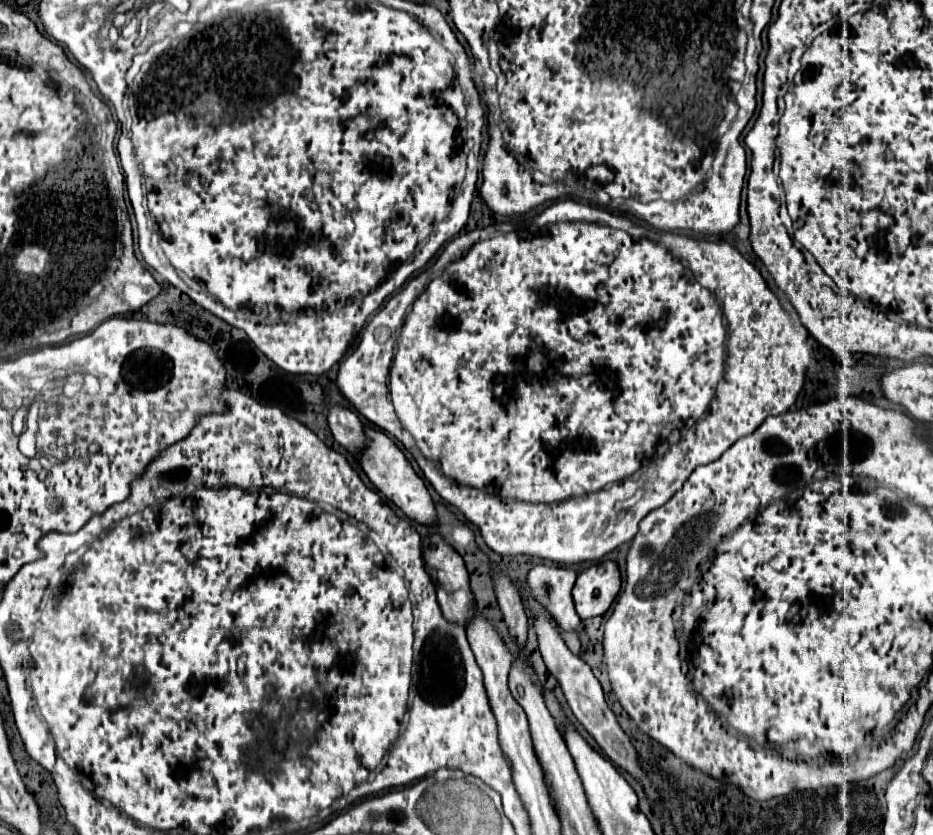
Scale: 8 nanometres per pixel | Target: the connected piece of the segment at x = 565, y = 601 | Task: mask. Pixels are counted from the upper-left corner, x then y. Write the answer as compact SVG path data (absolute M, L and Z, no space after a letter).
M545 563L535 565L527 575L529 587L537 601L551 613L557 625L565 631L573 631L581 623L571 597L575 579L577 571L573 567Z

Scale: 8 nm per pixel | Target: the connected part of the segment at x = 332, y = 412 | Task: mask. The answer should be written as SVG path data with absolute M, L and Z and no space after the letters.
M333 405L329 409L329 427L337 443L341 443L351 455L355 455L363 447L363 425L359 417L343 407L343 405Z

